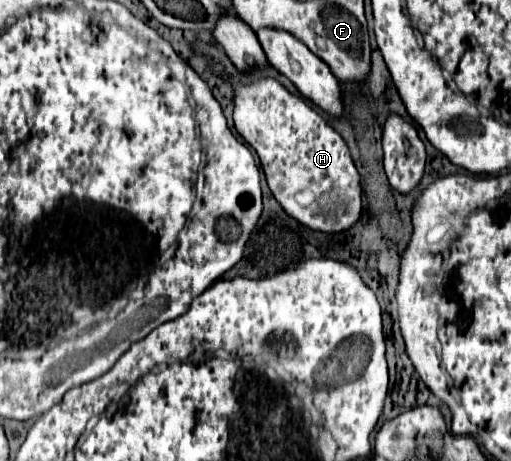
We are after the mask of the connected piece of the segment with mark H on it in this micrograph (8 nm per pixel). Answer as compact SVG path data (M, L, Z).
M265 78L255 84L235 86L235 110L233 120L237 132L255 148L261 168L265 172L267 184L275 196L275 200L283 206L283 210L305 224L311 230L319 232L345 232L349 230L361 216L361 186L359 172L349 156L349 148L345 140L301 98L293 96L287 88L283 88L277 80Z

